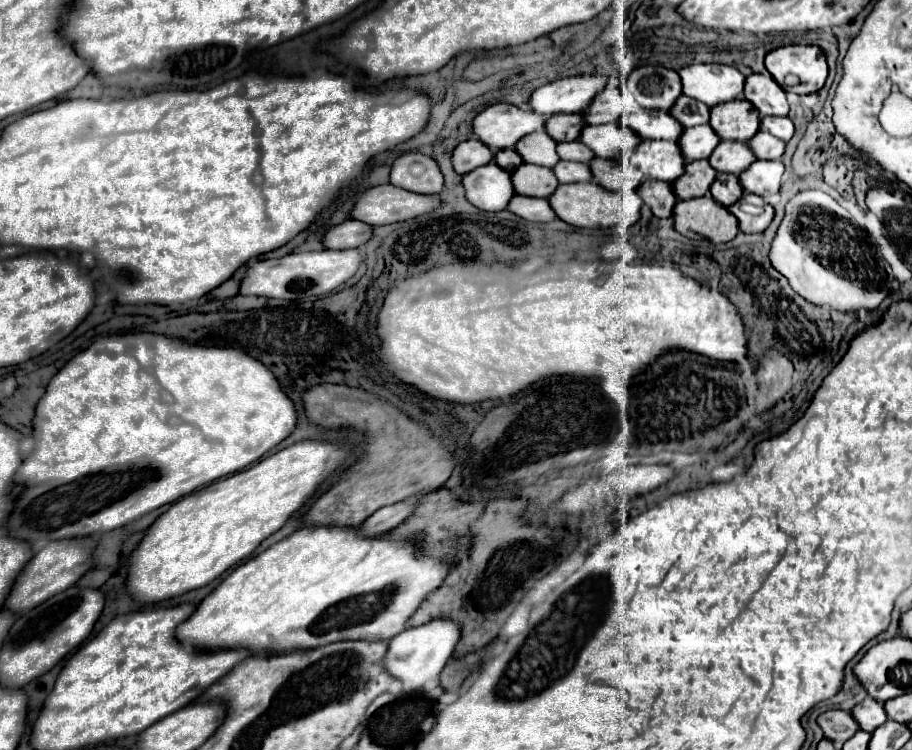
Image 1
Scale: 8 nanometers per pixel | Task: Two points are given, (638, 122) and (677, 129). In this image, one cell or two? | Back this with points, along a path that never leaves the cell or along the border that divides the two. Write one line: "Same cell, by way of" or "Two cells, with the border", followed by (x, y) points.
Same cell, by way of (644, 128)

